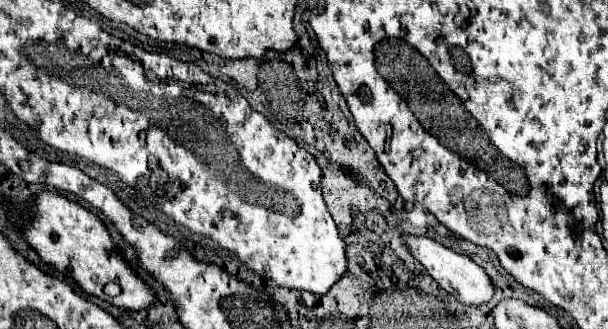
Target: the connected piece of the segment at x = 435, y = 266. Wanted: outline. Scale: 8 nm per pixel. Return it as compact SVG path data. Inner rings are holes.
M401 236L407 250L413 254L413 258L429 272L429 276L443 288L447 290L451 296L455 296L459 302L463 304L485 304L493 298L493 284L489 280L489 276L485 274L485 270L481 266L477 266L469 256L465 254L457 254L449 248L445 248L443 244L425 238L425 236Z

